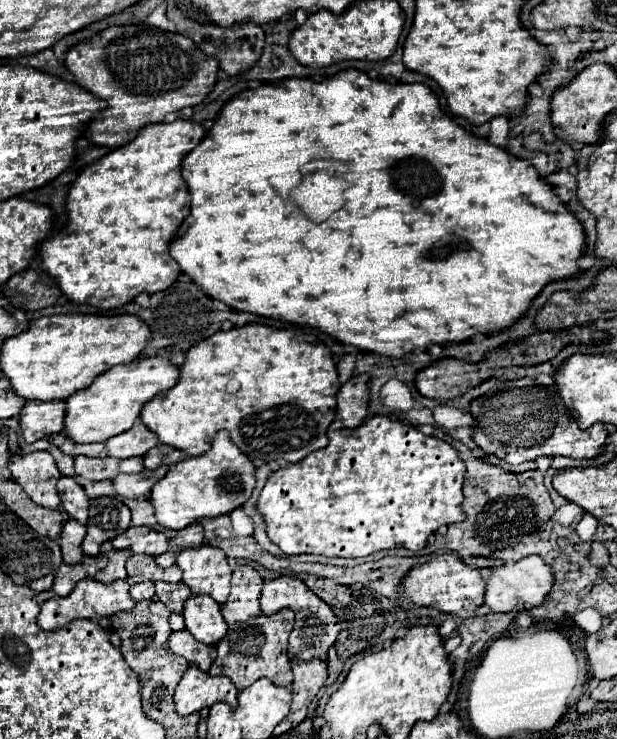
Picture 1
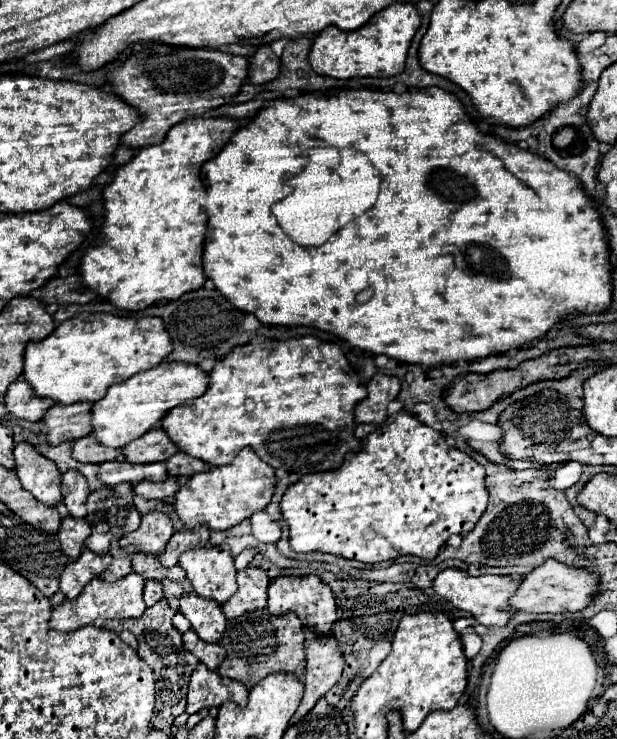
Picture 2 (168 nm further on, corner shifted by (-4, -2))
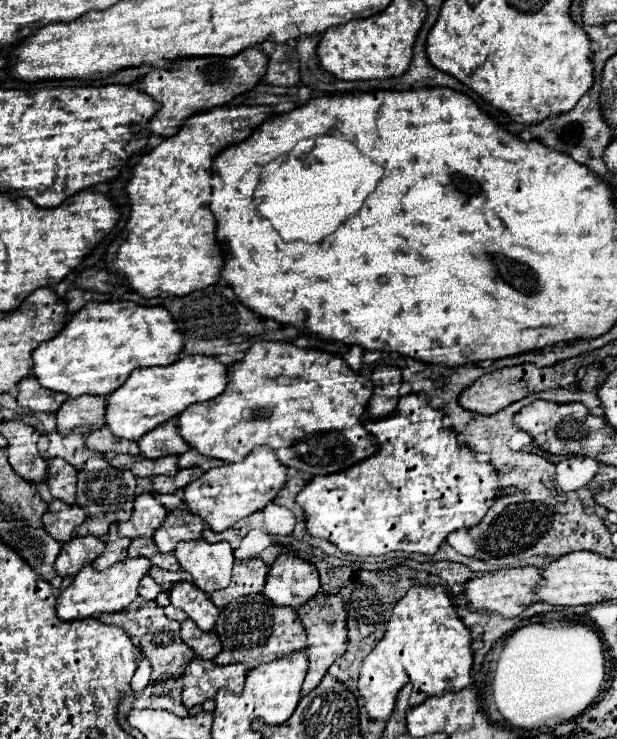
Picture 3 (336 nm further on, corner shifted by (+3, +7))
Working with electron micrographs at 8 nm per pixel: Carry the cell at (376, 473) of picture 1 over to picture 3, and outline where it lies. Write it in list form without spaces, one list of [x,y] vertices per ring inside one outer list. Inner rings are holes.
[[[409,393],[399,397],[397,411],[379,419],[375,425],[373,437],[377,439],[379,449],[371,459],[333,475],[315,475],[299,491],[295,503],[303,509],[305,531],[311,537],[331,541],[343,553],[377,557],[391,551],[433,555],[451,531],[477,525],[493,505],[495,495],[499,495],[501,485],[497,483],[497,471],[489,463],[477,461],[473,451],[459,445],[455,433],[445,429],[441,419],[443,413],[429,407],[429,403],[419,399],[419,395]]]

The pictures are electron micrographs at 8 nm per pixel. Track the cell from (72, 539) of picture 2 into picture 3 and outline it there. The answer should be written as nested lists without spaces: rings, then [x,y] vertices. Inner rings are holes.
[[[53,501],[49,503],[47,513],[43,515],[43,525],[47,529],[47,533],[57,539],[59,543],[67,543],[71,541],[71,537],[75,535],[75,529],[85,521],[85,511],[81,511],[81,507],[77,507],[77,503],[67,505],[61,501]]]

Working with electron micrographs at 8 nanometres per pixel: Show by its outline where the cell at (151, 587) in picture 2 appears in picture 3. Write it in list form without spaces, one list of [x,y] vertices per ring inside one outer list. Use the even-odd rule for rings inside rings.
[[[145,575],[145,577],[141,579],[141,583],[139,583],[139,595],[141,595],[143,599],[155,599],[159,593],[161,593],[161,587],[159,587],[149,575]]]

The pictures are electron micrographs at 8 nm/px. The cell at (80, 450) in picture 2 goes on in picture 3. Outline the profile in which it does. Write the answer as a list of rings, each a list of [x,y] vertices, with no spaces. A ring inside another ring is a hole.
[[[107,427],[91,431],[85,437],[85,447],[89,447],[91,451],[97,451],[99,455],[113,455],[113,453],[129,453],[129,455],[137,455],[139,447],[135,441],[127,441],[127,439],[117,439]]]

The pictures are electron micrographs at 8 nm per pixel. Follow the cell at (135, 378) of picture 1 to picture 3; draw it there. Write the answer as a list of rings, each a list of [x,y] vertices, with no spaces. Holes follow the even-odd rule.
[[[205,355],[181,357],[169,367],[135,369],[117,391],[111,391],[105,397],[107,399],[105,425],[119,439],[137,441],[141,435],[145,435],[153,427],[179,415],[191,403],[209,401],[221,395],[227,385],[225,381],[227,381],[227,367],[219,363],[215,357],[205,357]]]

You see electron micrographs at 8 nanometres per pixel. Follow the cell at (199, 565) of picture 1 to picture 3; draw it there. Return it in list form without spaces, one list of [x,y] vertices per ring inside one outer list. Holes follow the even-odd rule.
[[[181,541],[175,549],[175,557],[181,569],[191,573],[193,583],[207,595],[231,583],[233,549],[227,541]]]

